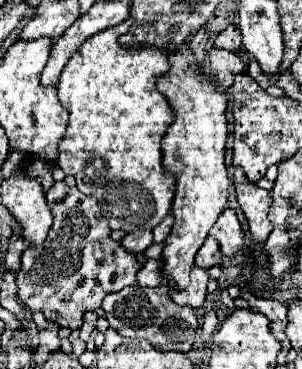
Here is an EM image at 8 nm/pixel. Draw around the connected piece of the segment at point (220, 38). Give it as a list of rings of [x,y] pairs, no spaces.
[[[229,24],[223,32],[219,32],[215,36],[215,42],[213,42],[217,48],[225,48],[225,50],[239,50],[241,48],[241,30],[237,30],[235,24]]]

